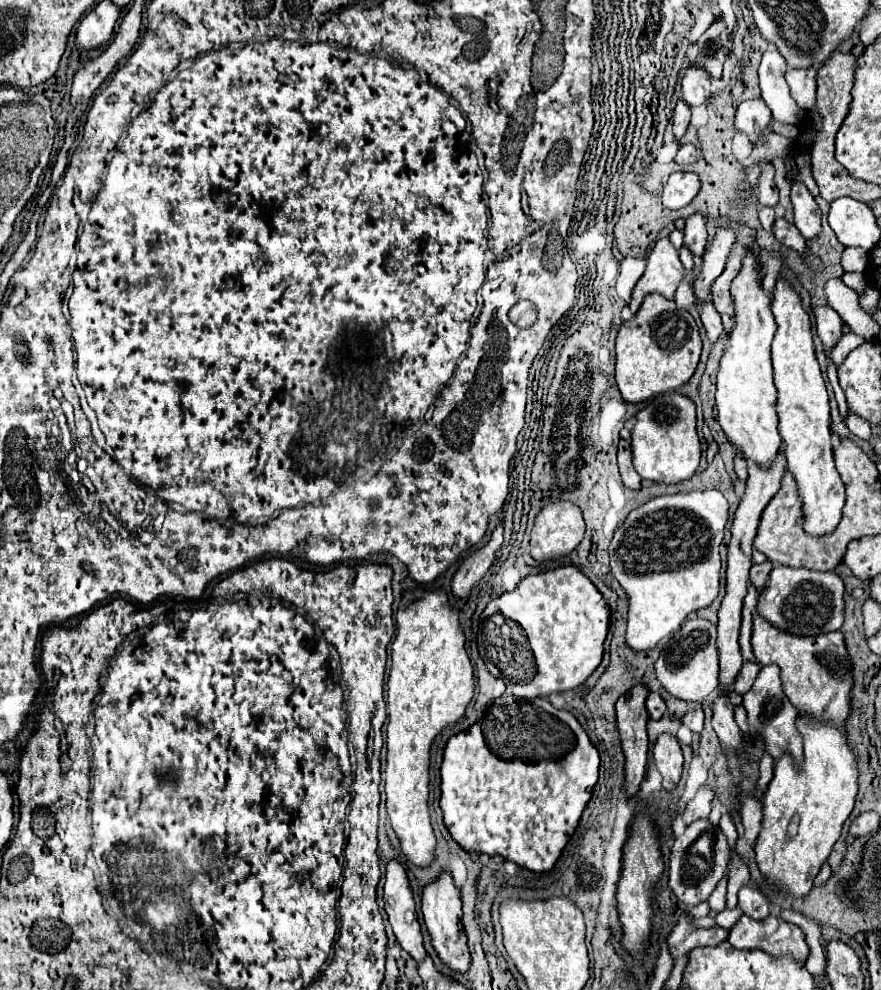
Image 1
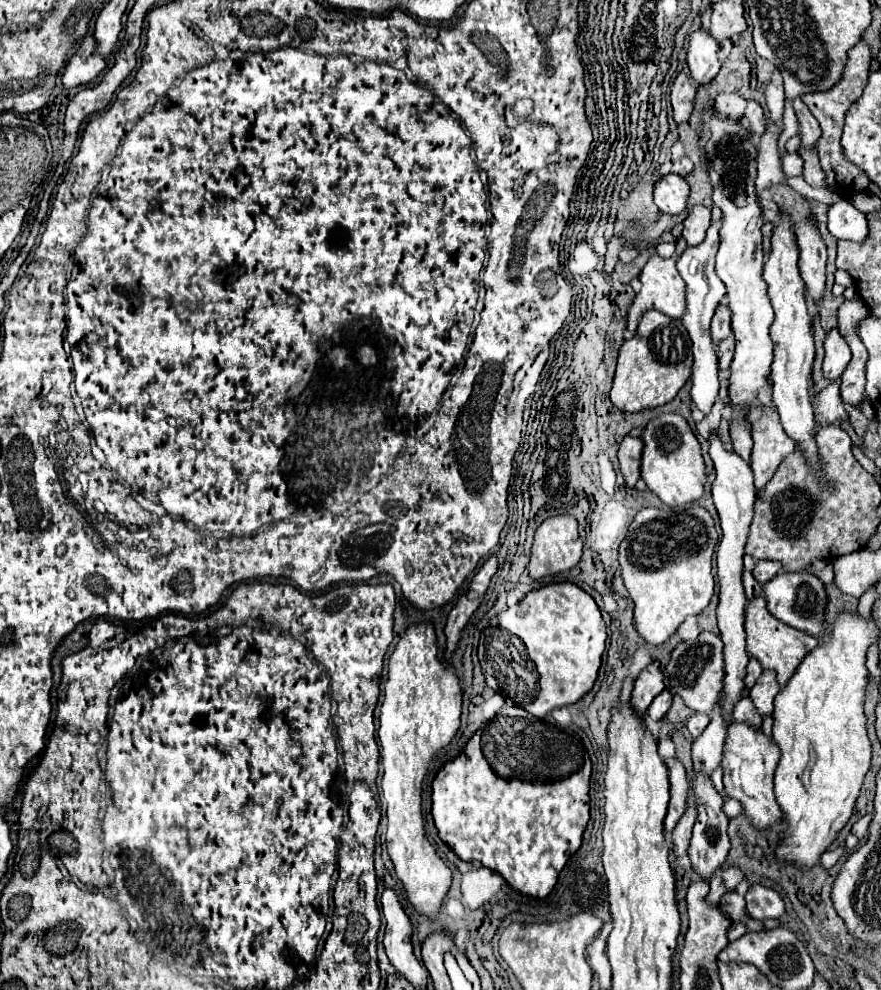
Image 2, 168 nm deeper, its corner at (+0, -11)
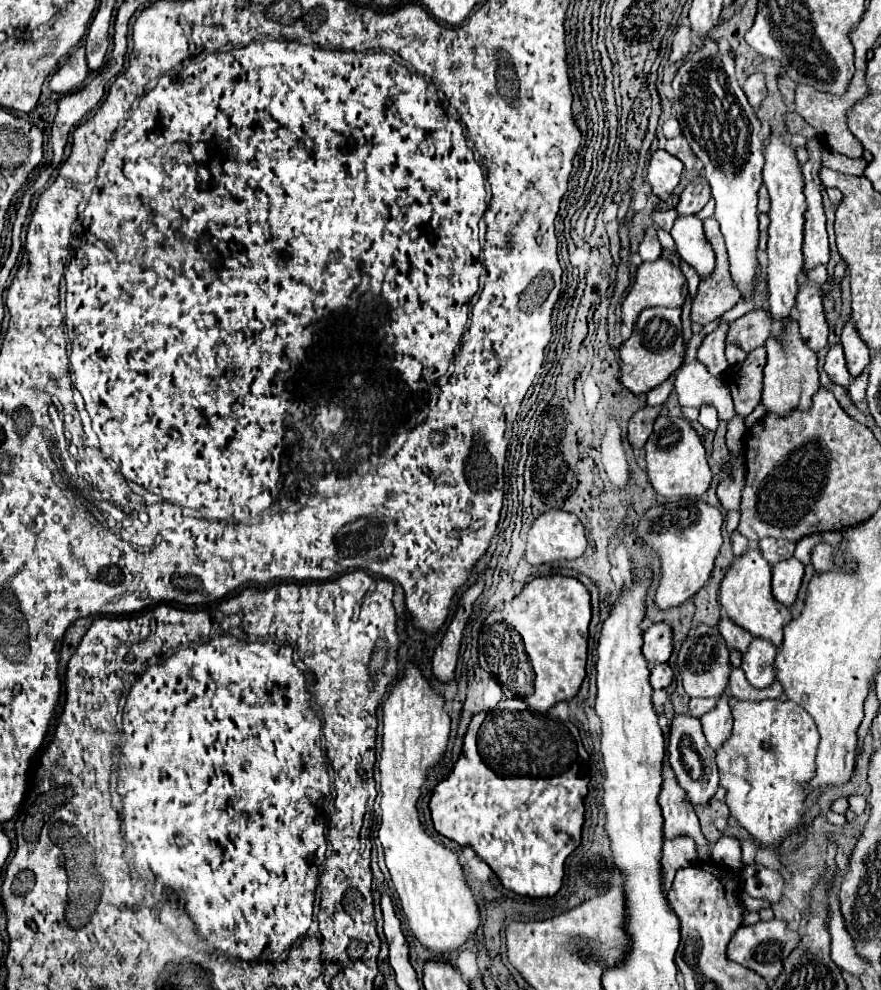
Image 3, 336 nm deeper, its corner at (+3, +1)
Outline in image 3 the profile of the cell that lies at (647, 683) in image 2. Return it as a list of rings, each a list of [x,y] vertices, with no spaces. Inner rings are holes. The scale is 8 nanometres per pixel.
[[[665,623],[651,625],[643,635],[643,657],[647,663],[663,663],[669,659],[673,649],[671,627]]]

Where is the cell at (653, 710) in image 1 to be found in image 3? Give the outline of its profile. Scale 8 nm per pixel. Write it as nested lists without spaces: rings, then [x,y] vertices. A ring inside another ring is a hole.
[[[661,663],[661,665],[653,665],[651,667],[651,687],[653,689],[667,689],[673,681],[673,671],[669,669],[667,663]]]

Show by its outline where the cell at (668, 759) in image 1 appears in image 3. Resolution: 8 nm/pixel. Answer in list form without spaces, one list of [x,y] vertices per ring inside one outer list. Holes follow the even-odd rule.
[[[675,777],[663,781],[659,805],[663,809],[663,819],[665,819],[663,825],[665,839],[673,839],[677,835],[691,835],[697,841],[697,855],[709,853],[709,847],[705,845],[705,839],[699,829],[699,819],[695,815],[695,809]]]

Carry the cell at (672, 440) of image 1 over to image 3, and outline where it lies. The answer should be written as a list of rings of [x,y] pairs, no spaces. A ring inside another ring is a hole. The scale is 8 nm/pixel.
[[[657,417],[653,433],[645,443],[647,475],[661,497],[701,497],[711,483],[705,449],[697,431],[683,417]]]

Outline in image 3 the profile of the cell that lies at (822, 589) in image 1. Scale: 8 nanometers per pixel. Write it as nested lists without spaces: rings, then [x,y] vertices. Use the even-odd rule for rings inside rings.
[[[795,557],[773,565],[773,581],[771,581],[773,597],[785,607],[795,605],[803,575],[805,575],[805,565]]]

